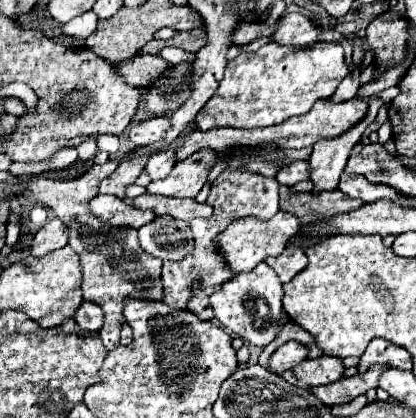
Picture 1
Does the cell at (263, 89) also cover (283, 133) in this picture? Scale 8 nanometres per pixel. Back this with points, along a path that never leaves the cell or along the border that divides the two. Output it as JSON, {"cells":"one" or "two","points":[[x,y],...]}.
{"cells":"two","points":[[221,128],[247,130],[279,125],[279,123],[284,123],[291,117],[306,115],[311,111],[316,102],[328,99]]}

